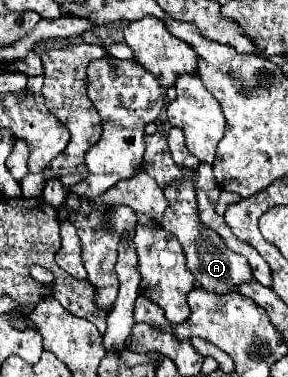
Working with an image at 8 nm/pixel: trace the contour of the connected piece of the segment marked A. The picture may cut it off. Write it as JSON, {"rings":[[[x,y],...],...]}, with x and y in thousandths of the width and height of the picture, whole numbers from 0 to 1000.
{"rings":[[[639,464],[639,469],[583,485],[569,496],[569,517],[583,528],[583,549],[563,576],[563,602],[576,613],[590,613],[597,623],[611,623],[611,634],[625,639],[625,650],[646,671],[653,714],[667,719],[667,729],[681,735],[681,745],[694,751],[701,767],[771,782],[771,777],[813,772],[840,745],[875,740],[861,692],[840,676],[799,666],[785,655],[785,645],[771,639],[771,629],[750,613],[708,602],[708,592],[694,586],[681,512],[674,512],[674,464]]]}

